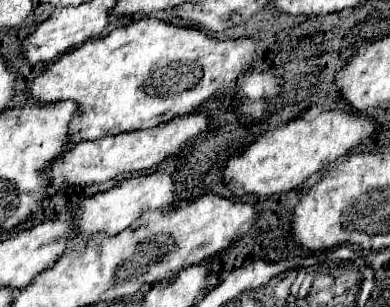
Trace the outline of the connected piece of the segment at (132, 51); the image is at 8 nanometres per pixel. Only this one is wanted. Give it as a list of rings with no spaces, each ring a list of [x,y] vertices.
[[[146,17],[140,21],[132,21],[128,25],[120,25],[106,37],[90,39],[74,53],[70,51],[64,53],[58,61],[48,65],[48,69],[44,69],[28,83],[28,91],[30,97],[42,105],[66,99],[74,101],[78,105],[78,111],[70,119],[68,127],[70,143],[96,141],[106,135],[148,129],[173,117],[190,115],[196,107],[200,107],[204,99],[208,99],[216,91],[226,89],[232,81],[238,79],[240,73],[244,73],[244,67],[248,65],[248,55],[254,55],[252,39],[218,41],[210,39],[206,33],[198,29],[174,27],[172,23],[164,23],[156,17]]]

